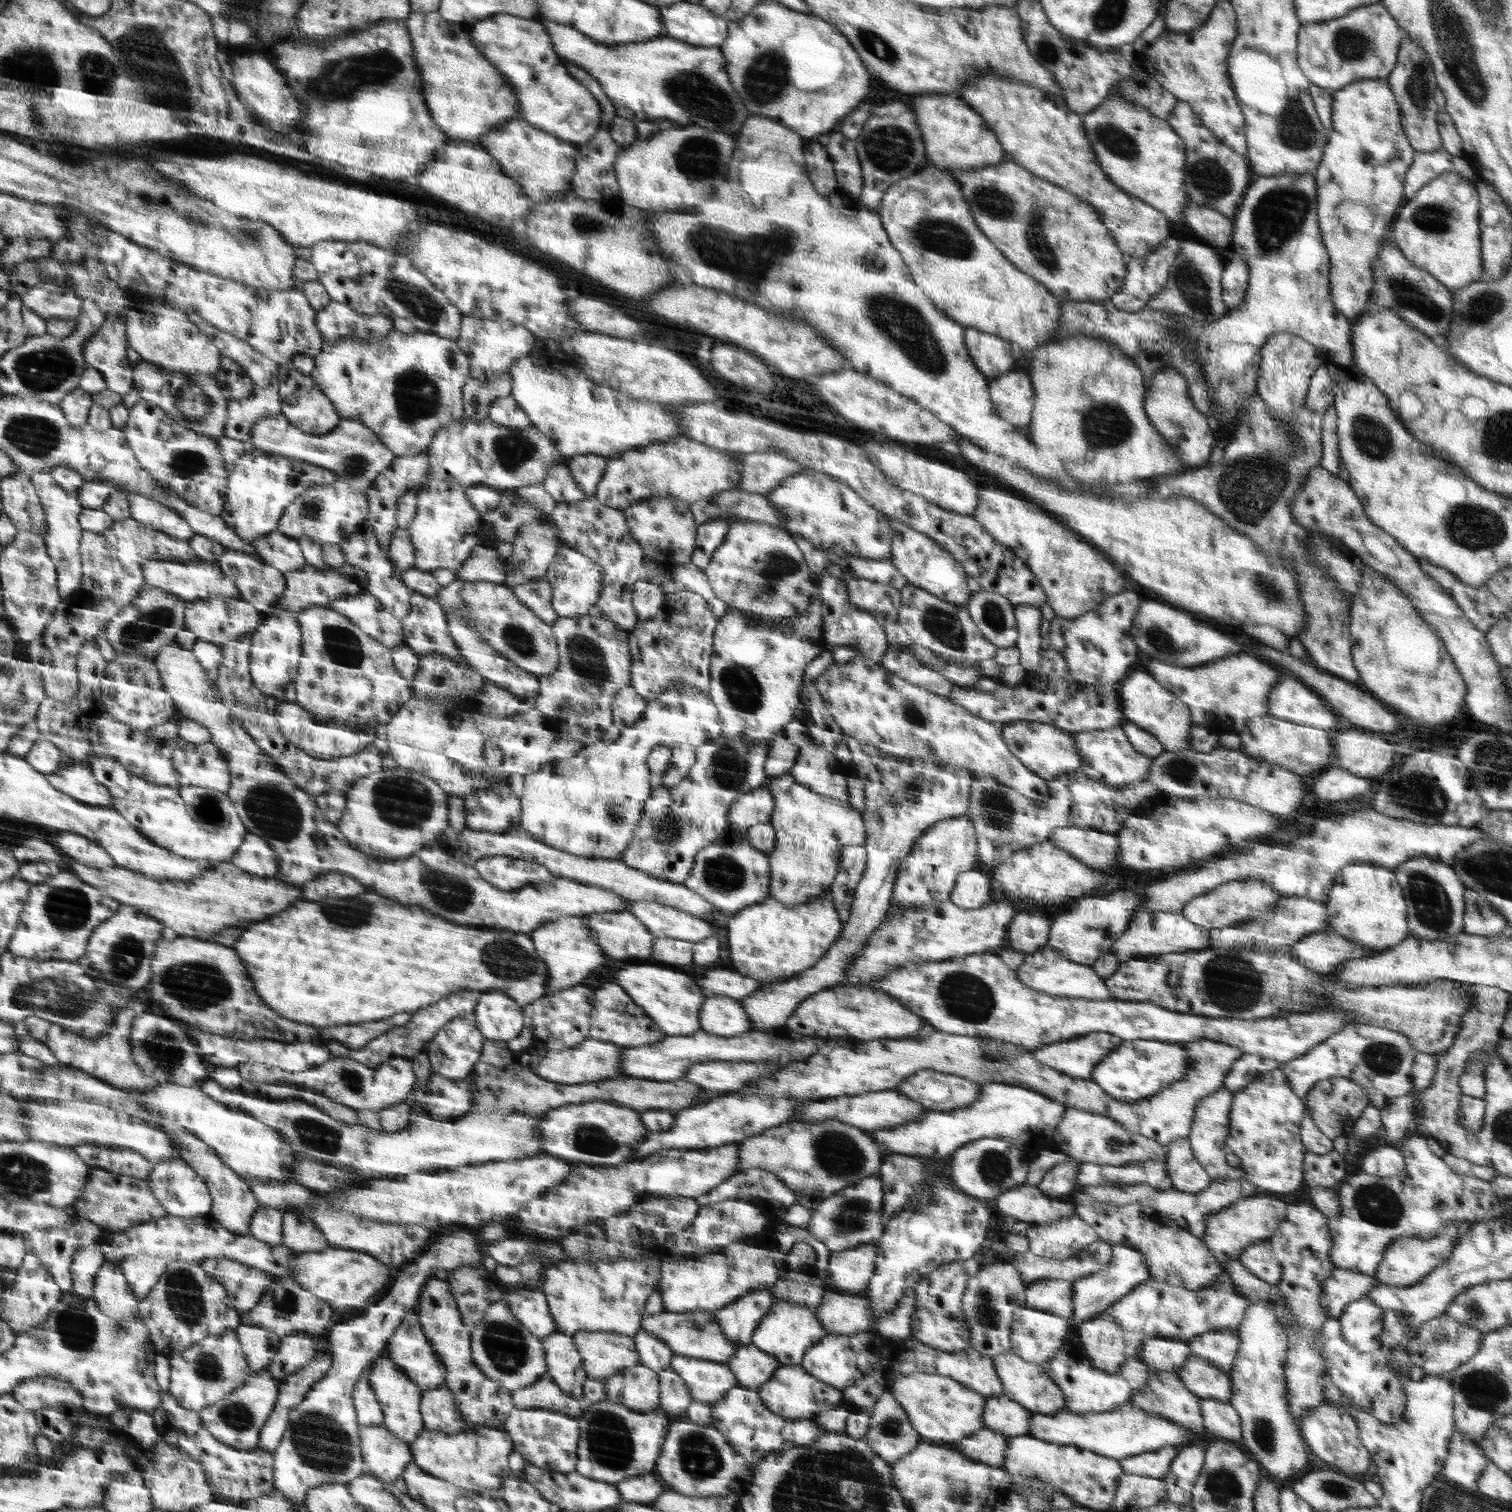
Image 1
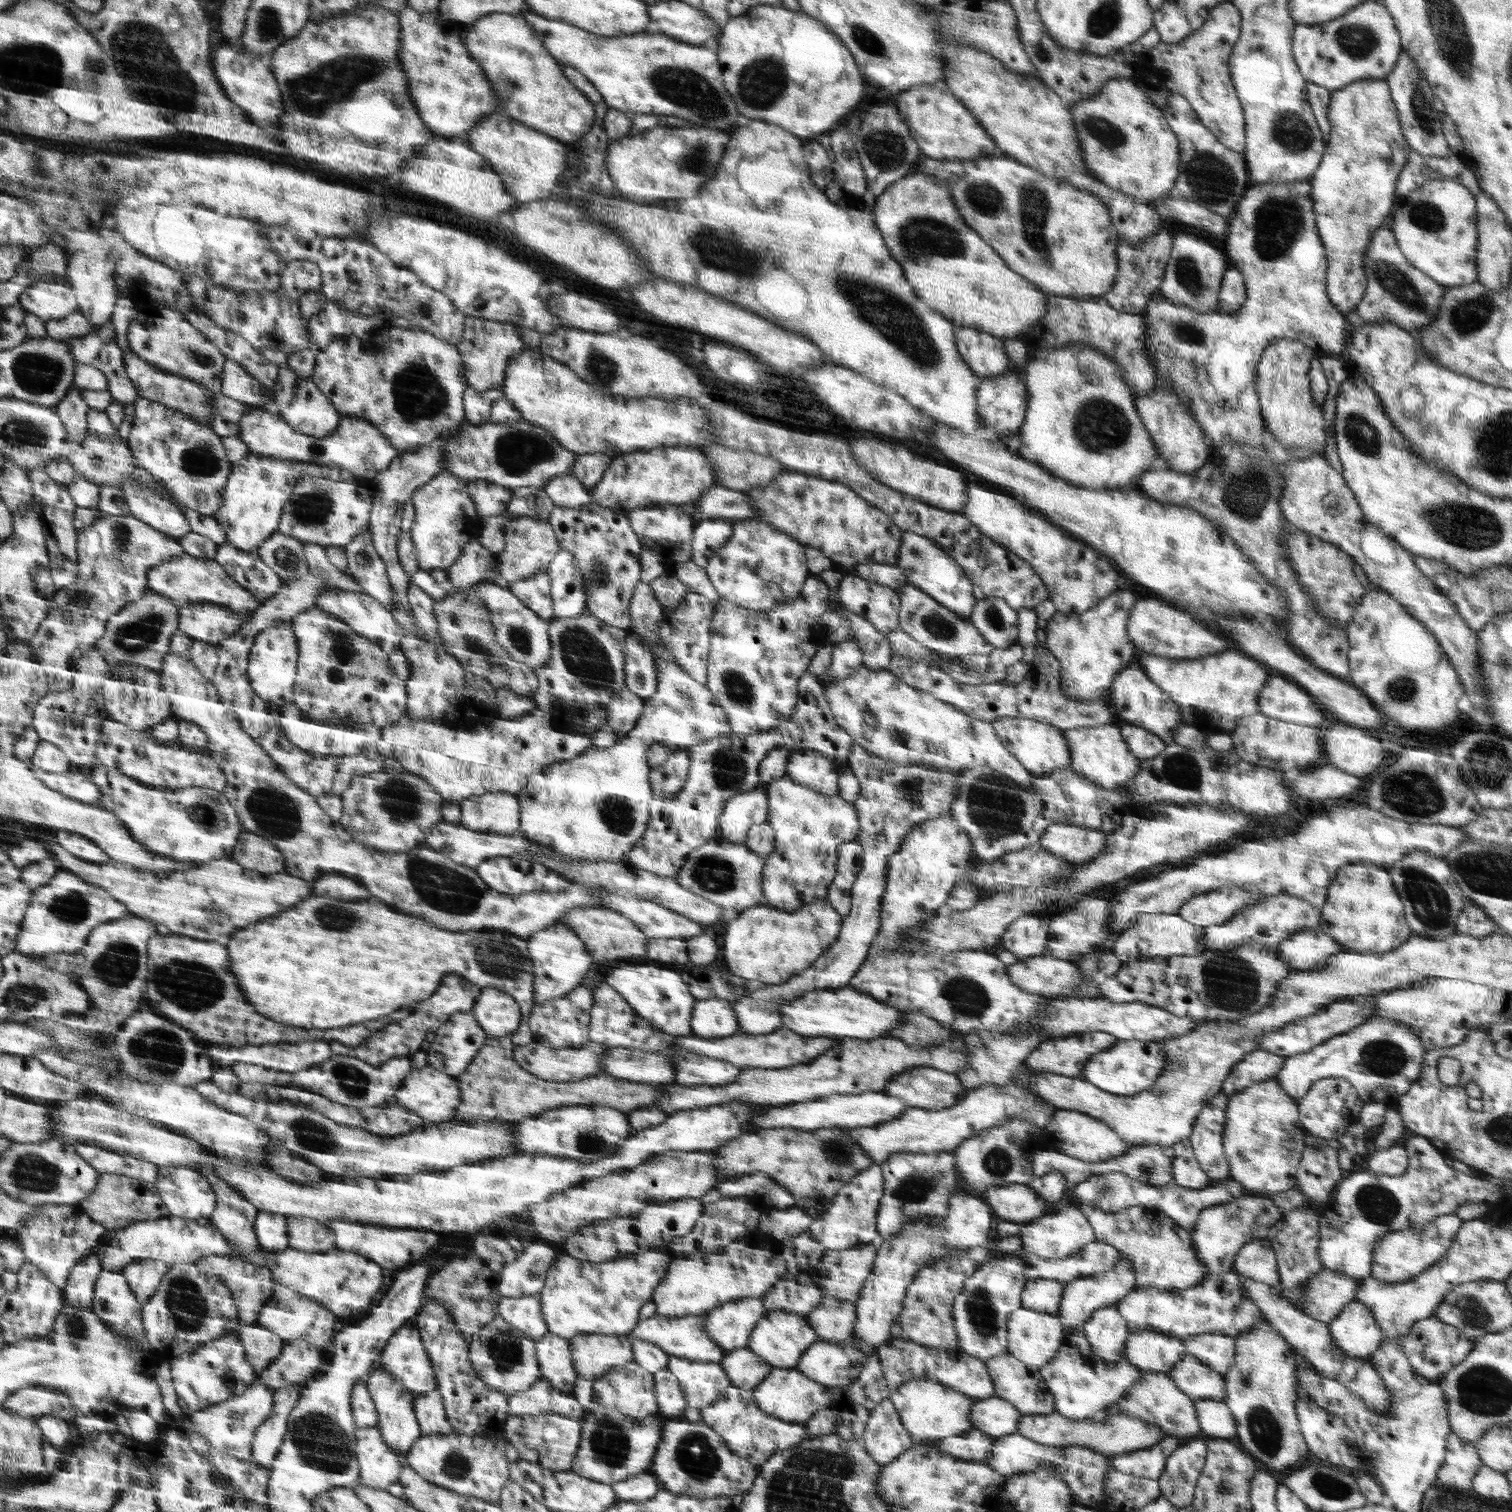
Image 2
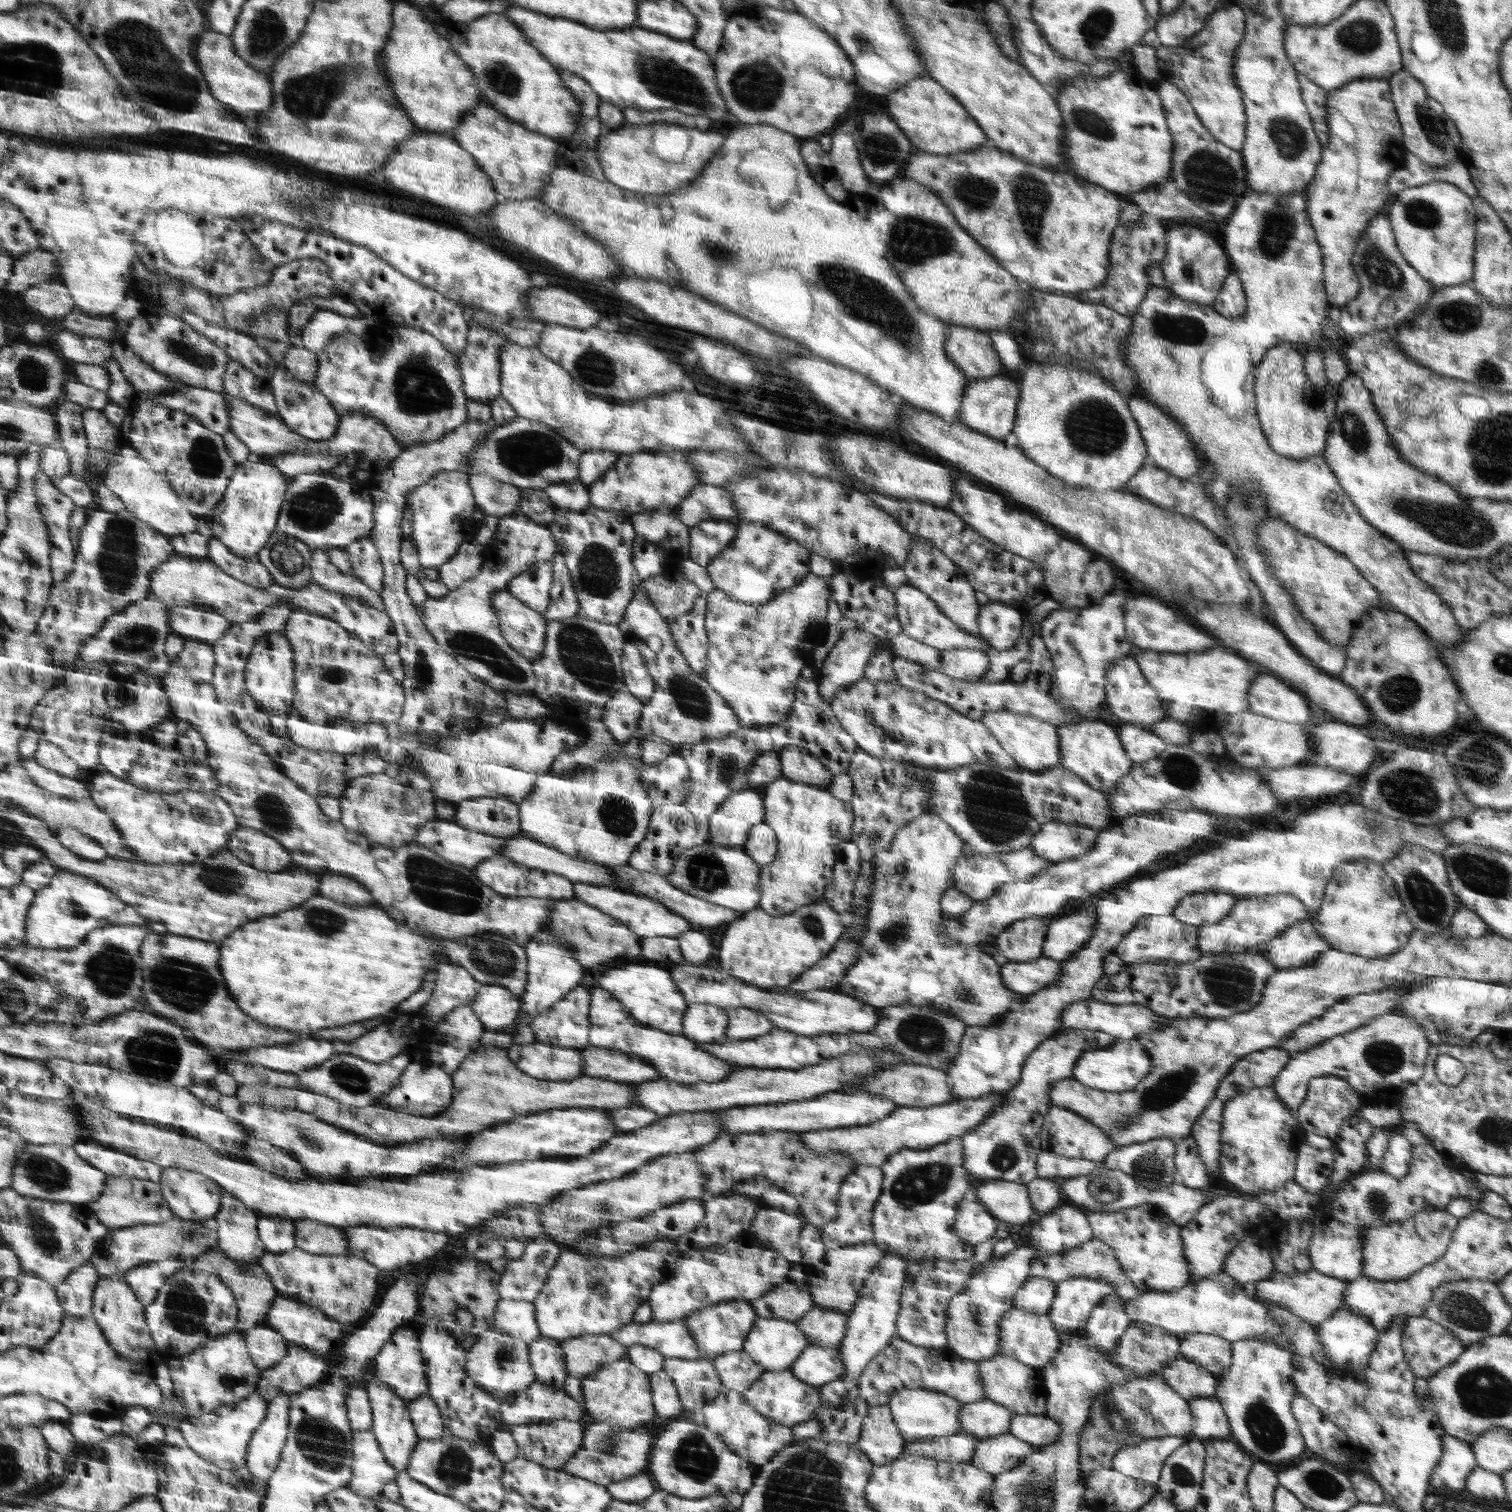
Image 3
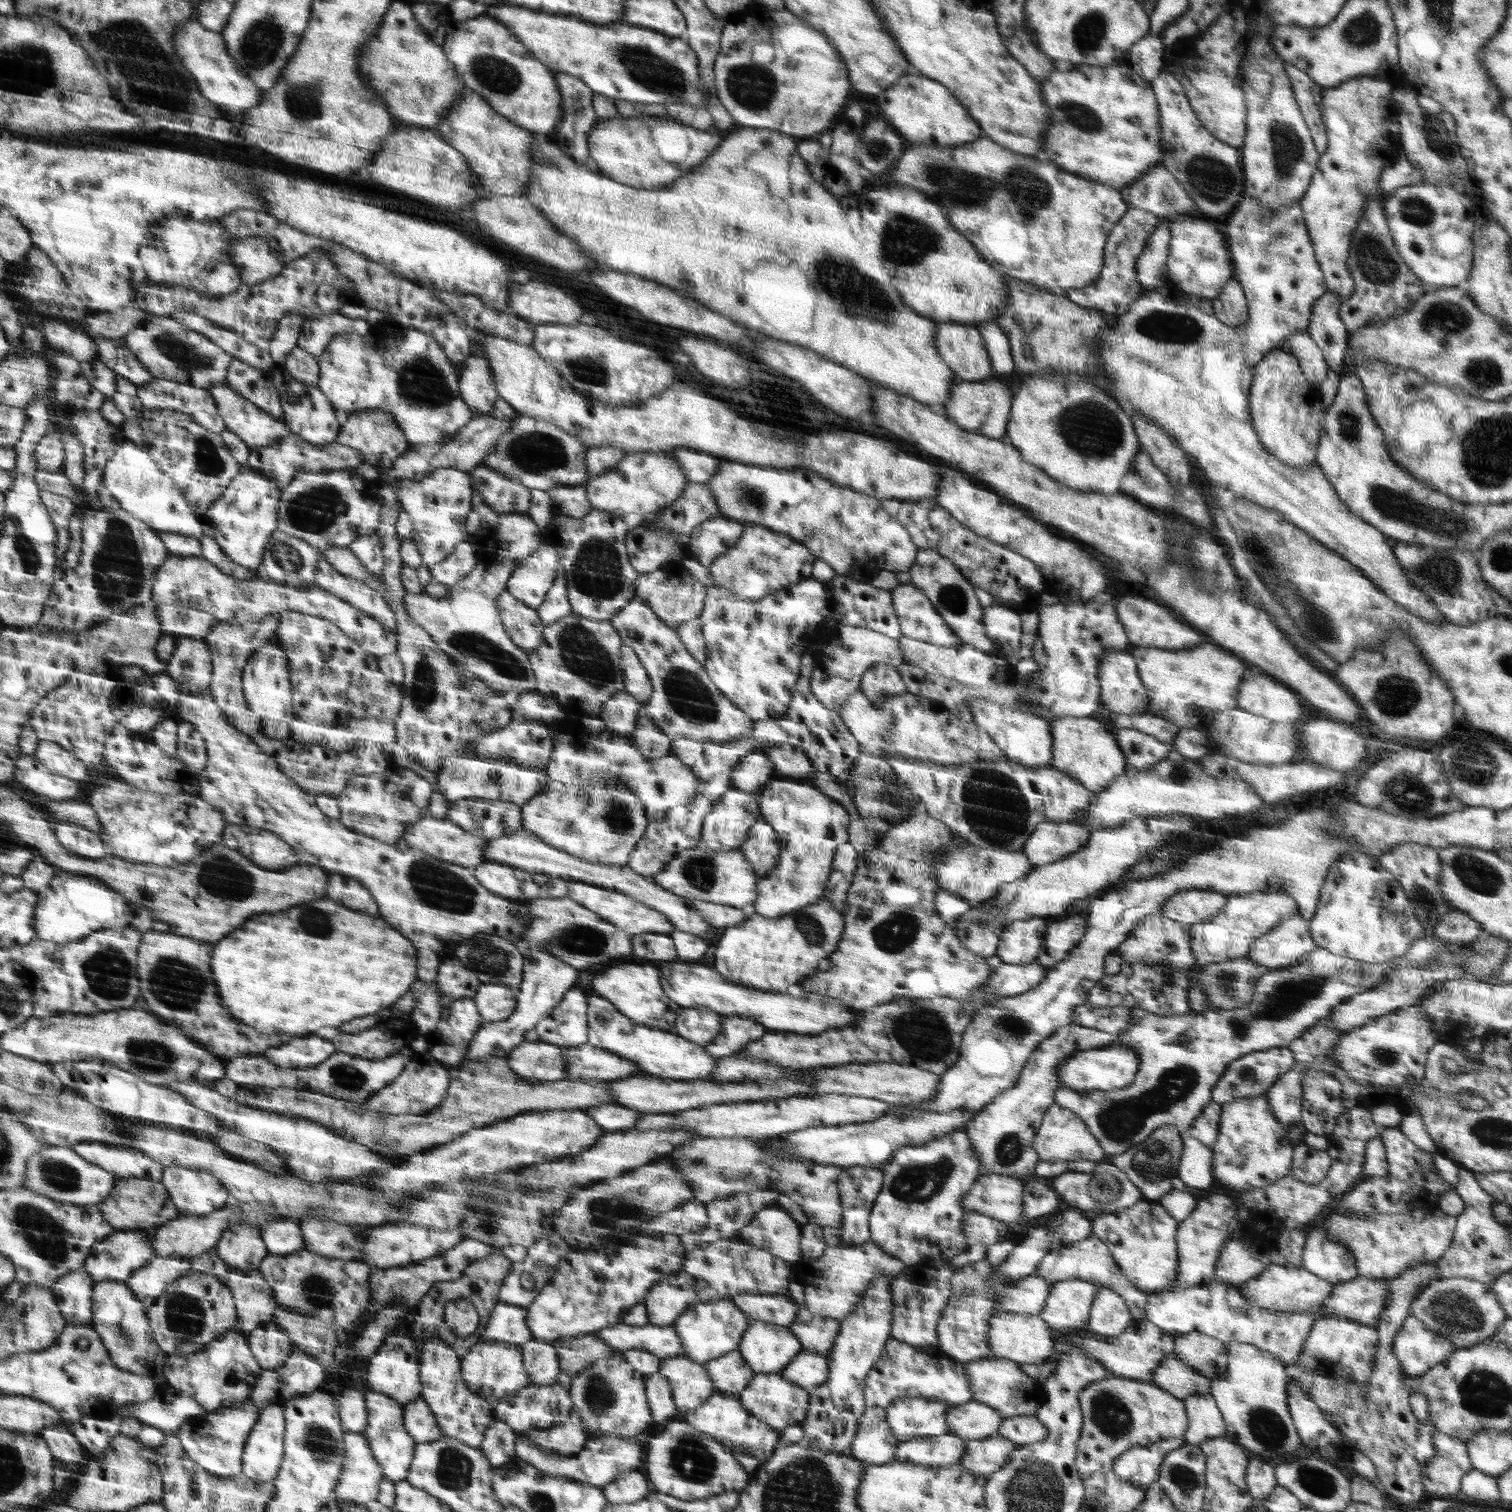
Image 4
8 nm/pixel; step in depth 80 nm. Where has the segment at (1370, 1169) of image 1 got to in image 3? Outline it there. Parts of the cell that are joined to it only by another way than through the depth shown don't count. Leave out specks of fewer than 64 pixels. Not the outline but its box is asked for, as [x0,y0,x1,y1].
[1379,1133,1413,1178]

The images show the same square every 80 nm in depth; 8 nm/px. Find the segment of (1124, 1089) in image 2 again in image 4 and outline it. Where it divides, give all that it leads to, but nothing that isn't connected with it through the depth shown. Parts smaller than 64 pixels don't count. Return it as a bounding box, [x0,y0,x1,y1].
[1055,1043,1138,1091]

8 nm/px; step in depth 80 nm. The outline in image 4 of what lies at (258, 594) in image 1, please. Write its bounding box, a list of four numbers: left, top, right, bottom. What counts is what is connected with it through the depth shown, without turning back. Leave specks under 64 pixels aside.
[198,535,261,580]

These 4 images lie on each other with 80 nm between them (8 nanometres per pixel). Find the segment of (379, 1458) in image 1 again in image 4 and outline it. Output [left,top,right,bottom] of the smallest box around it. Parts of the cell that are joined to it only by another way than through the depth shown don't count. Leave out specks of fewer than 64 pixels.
[334,1431,386,1504]

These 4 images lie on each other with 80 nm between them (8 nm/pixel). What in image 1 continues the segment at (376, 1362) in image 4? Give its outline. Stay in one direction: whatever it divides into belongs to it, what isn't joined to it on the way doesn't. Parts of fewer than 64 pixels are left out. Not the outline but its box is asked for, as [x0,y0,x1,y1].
[384,1309,446,1391]

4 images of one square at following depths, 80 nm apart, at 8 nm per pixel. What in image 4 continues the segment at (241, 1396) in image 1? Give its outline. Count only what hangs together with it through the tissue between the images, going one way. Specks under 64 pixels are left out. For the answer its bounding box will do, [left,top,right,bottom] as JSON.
[176,1398,261,1479]

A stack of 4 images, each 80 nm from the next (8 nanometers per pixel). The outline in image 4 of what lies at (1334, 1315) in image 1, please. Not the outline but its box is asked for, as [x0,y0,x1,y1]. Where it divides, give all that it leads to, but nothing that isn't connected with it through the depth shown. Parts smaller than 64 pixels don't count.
[1238,1263,1335,1313]

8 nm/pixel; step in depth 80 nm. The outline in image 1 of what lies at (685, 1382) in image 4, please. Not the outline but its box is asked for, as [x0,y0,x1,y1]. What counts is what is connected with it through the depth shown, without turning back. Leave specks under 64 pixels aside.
[670,1355,739,1403]

